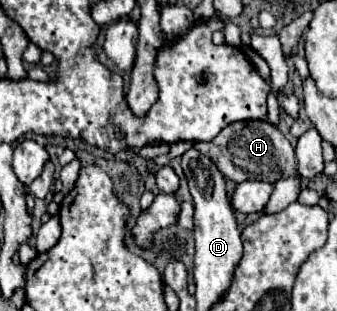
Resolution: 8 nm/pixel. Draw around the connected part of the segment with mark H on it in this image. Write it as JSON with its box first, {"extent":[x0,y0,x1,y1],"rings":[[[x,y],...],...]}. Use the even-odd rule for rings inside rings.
{"extent":[194,121,298,183],"rings":[[[268,121],[230,123],[212,141],[194,143],[194,149],[198,149],[202,155],[206,155],[218,167],[218,171],[234,183],[248,181],[248,179],[276,183],[280,179],[288,179],[288,177],[298,175],[294,147],[278,131],[278,127],[272,127]],[[252,169],[254,169],[254,173],[250,173]]]}

